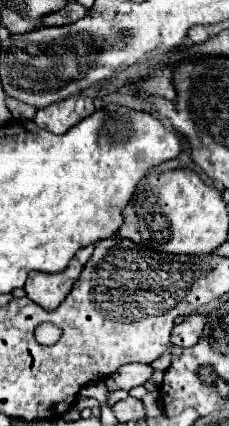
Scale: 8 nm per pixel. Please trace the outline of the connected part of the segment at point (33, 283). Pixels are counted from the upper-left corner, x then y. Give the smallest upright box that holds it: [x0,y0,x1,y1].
[24,259,82,311]

